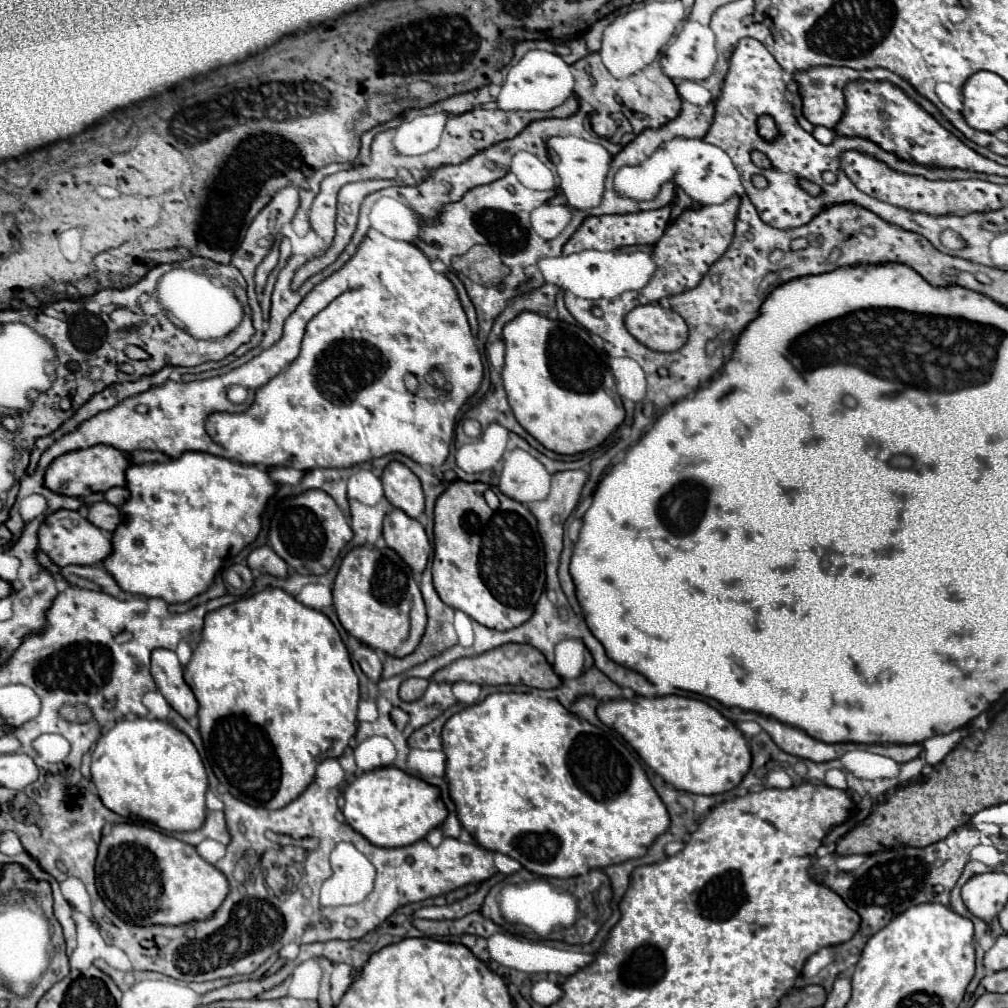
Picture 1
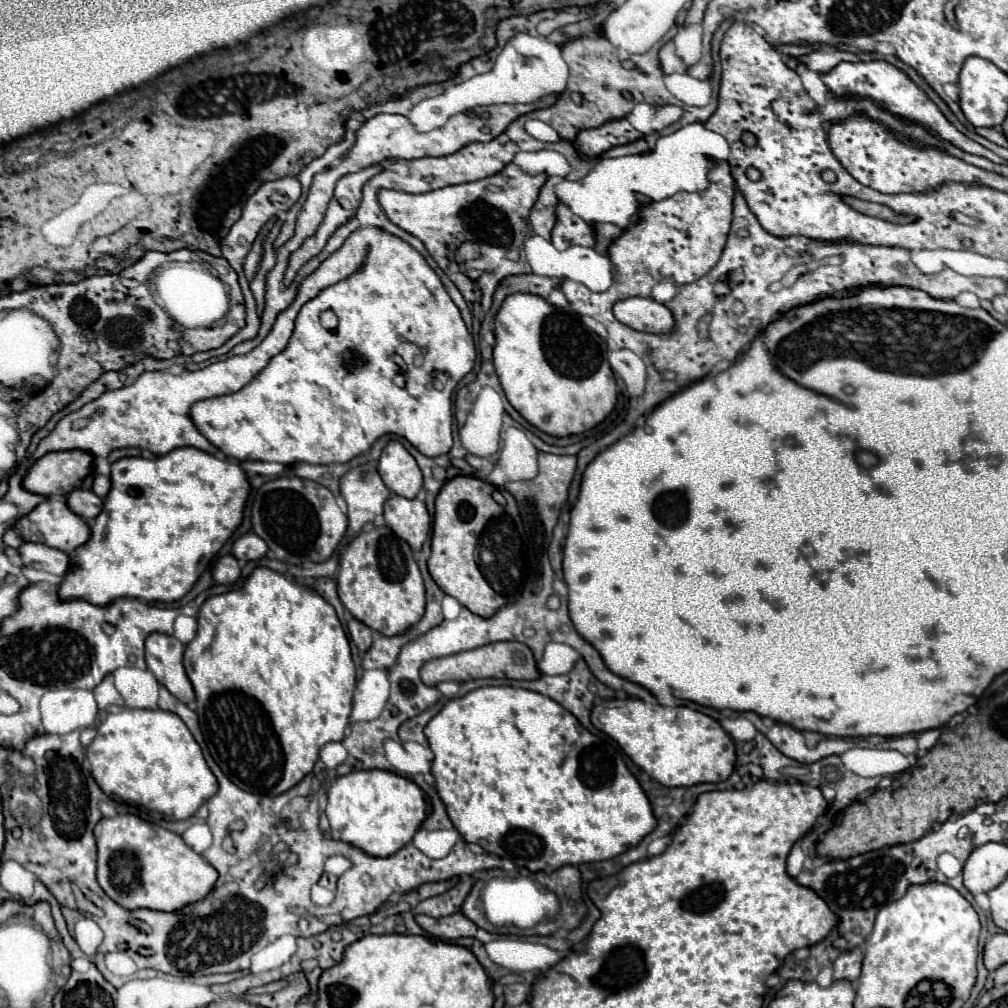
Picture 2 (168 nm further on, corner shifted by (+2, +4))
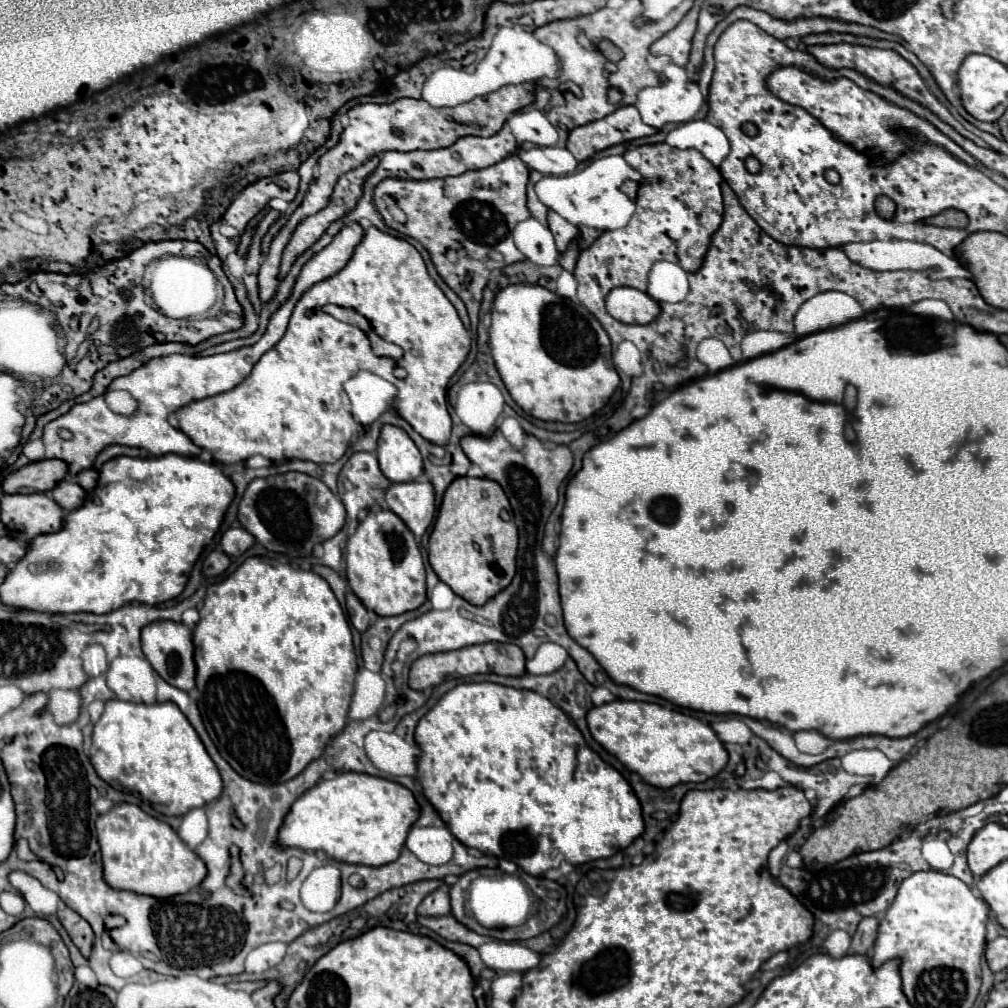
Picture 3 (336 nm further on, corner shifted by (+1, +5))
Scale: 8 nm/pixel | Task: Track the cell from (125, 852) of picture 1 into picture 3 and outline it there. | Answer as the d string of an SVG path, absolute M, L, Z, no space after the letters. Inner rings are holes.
M116 804L110 812L98 816L96 836L102 850L104 880L116 890L170 898L194 890L208 874L200 856L180 840L170 824L148 816L134 804Z

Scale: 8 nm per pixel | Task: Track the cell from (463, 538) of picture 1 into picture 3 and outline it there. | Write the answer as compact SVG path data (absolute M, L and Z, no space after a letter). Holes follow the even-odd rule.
M460 476L456 478L444 492L440 512L430 536L430 566L438 574L438 578L452 588L454 594L462 596L466 602L474 606L484 606L488 600L492 600L496 594L500 594L516 576L516 550L518 550L518 528L516 524L504 522L500 518L502 508L508 508L508 498L500 484L488 478L470 478Z

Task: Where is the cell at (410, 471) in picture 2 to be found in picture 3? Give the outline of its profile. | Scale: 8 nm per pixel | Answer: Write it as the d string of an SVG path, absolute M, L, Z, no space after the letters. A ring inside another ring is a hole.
M384 426L378 438L376 450L380 470L390 482L412 482L420 480L424 474L422 470L422 456L410 436L394 426Z

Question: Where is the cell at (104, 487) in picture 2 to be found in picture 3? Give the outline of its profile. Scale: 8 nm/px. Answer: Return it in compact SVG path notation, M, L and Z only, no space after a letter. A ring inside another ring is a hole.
M88 470L88 472L80 472L80 476L76 476L76 482L86 490L92 492L98 484L98 472L96 470Z

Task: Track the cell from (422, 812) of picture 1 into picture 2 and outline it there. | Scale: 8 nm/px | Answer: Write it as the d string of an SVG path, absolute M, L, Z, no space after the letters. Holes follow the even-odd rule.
M351 771L337 777L327 789L325 817L329 819L329 835L363 849L371 857L389 857L403 845L411 843L415 831L427 817L425 793L409 779L389 771Z

